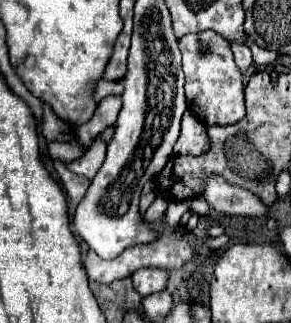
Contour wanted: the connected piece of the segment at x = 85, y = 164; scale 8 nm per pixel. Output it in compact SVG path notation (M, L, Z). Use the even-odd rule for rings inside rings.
M97 139L97 141L87 149L87 153L85 153L81 159L71 161L71 163L65 163L65 167L67 167L71 173L85 175L87 179L93 179L95 173L97 173L99 167L101 167L103 159L105 159L105 147L107 147L107 145Z

